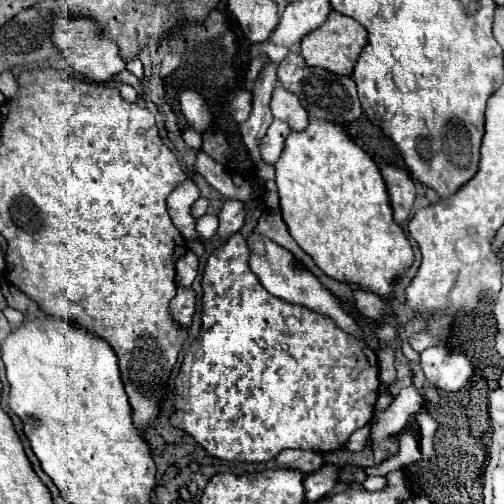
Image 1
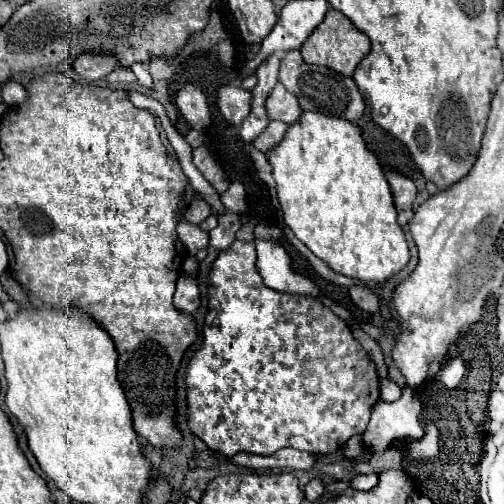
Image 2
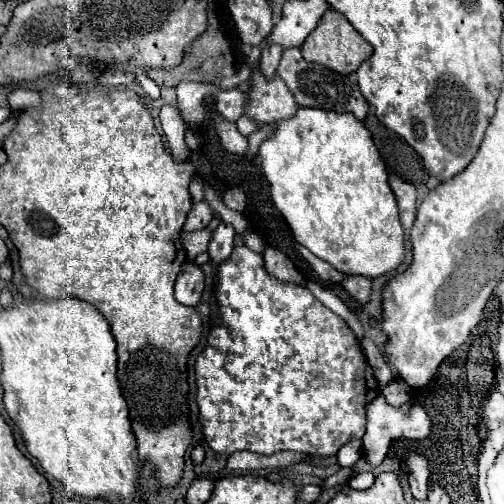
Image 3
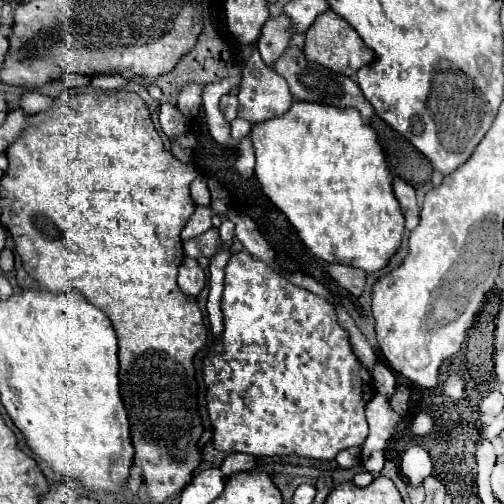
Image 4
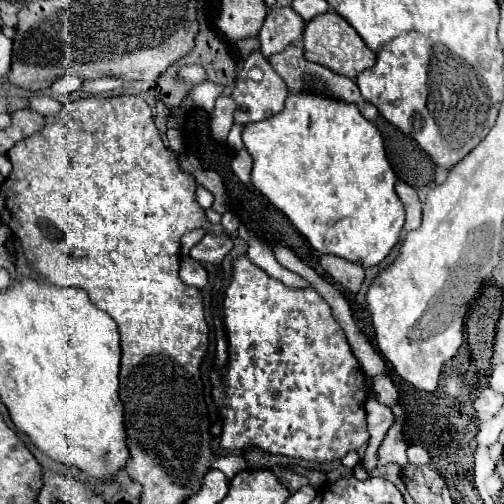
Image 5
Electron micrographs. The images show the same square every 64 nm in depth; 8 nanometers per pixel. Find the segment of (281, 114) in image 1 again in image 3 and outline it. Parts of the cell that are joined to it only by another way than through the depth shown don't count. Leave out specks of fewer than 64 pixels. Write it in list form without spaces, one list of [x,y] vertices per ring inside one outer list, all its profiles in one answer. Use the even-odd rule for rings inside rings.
[[[252,46],[248,64],[254,68],[254,74],[252,74],[252,90],[248,92],[250,102],[246,106],[246,116],[262,124],[292,118],[292,114],[298,110],[292,92],[278,76],[272,80],[264,80],[258,70],[258,62],[260,62],[260,46]]]

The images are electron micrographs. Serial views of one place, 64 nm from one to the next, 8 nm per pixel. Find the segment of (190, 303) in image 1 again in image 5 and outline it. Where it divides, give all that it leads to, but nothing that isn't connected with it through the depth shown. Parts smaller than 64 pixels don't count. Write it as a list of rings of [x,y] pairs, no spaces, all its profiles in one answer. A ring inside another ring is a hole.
[[[184,256],[180,262],[180,280],[186,286],[194,286],[200,290],[208,284],[208,274],[200,262],[192,260],[190,256]]]

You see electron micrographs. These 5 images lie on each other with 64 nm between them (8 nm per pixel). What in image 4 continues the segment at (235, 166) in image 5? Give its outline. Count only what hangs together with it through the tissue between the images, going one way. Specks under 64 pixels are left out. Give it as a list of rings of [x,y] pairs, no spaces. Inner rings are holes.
[[[246,136],[244,140],[240,140],[236,170],[240,172],[242,178],[250,178],[254,174],[254,148],[252,148],[250,136]]]

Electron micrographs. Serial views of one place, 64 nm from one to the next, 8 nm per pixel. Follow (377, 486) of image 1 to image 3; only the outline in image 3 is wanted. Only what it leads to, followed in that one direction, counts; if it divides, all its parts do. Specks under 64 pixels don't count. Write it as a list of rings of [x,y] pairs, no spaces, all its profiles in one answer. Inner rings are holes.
[[[371,472],[355,474],[349,480],[348,485],[356,490],[365,490],[370,488],[375,481],[375,475]]]

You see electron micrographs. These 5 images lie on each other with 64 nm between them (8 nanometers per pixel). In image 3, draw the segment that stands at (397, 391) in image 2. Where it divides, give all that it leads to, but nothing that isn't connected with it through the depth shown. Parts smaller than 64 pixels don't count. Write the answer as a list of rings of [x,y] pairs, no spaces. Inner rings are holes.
[[[394,379],[381,393],[392,406],[402,406],[411,399],[411,389],[403,380]]]

